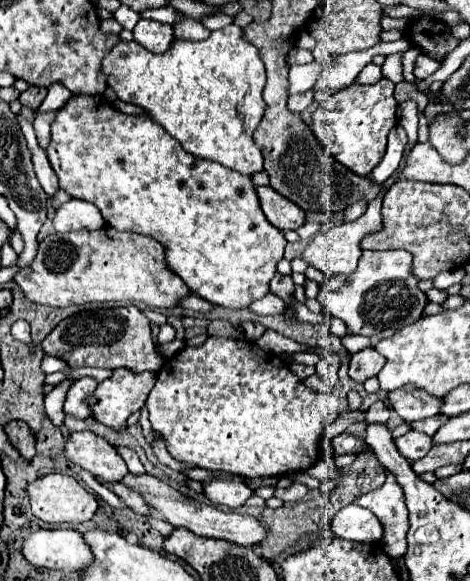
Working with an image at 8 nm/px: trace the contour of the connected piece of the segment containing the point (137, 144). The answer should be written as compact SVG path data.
M75 95L57 109L51 123L47 157L59 177L59 187L75 199L91 201L109 225L121 231L153 235L165 243L171 269L187 281L195 295L213 305L247 309L253 301L269 293L269 281L277 271L277 263L283 259L287 241L277 227L265 221L249 177L213 161L191 157L153 119L147 115L125 115L103 95Z

